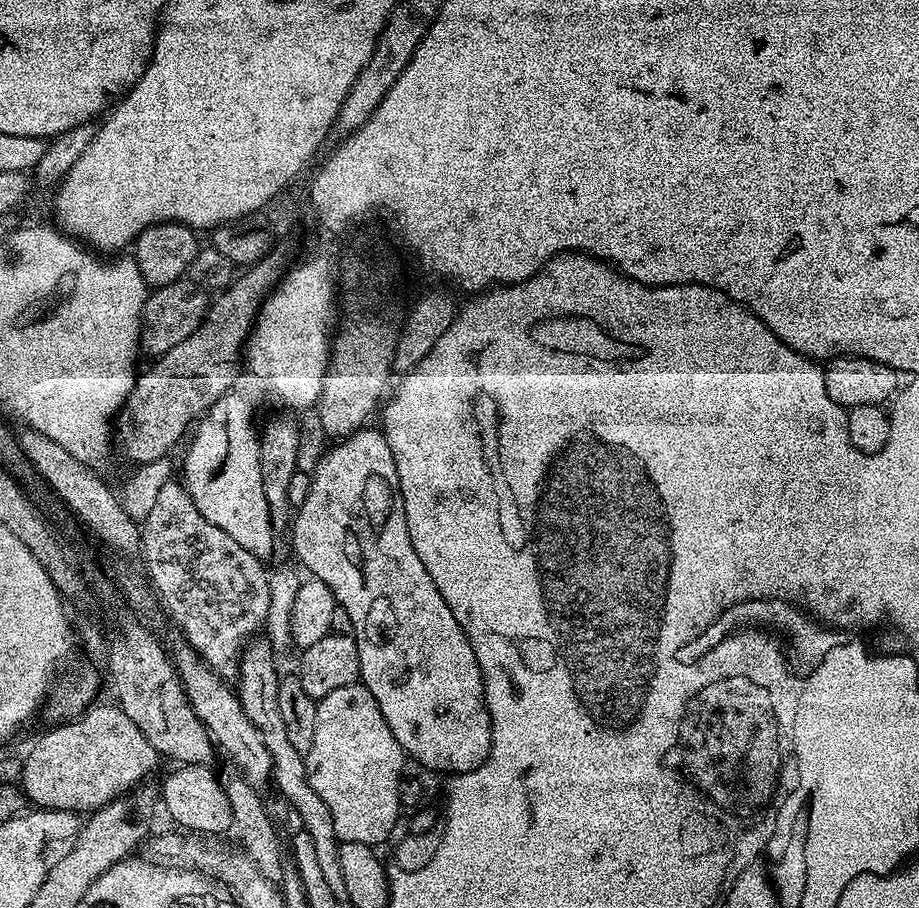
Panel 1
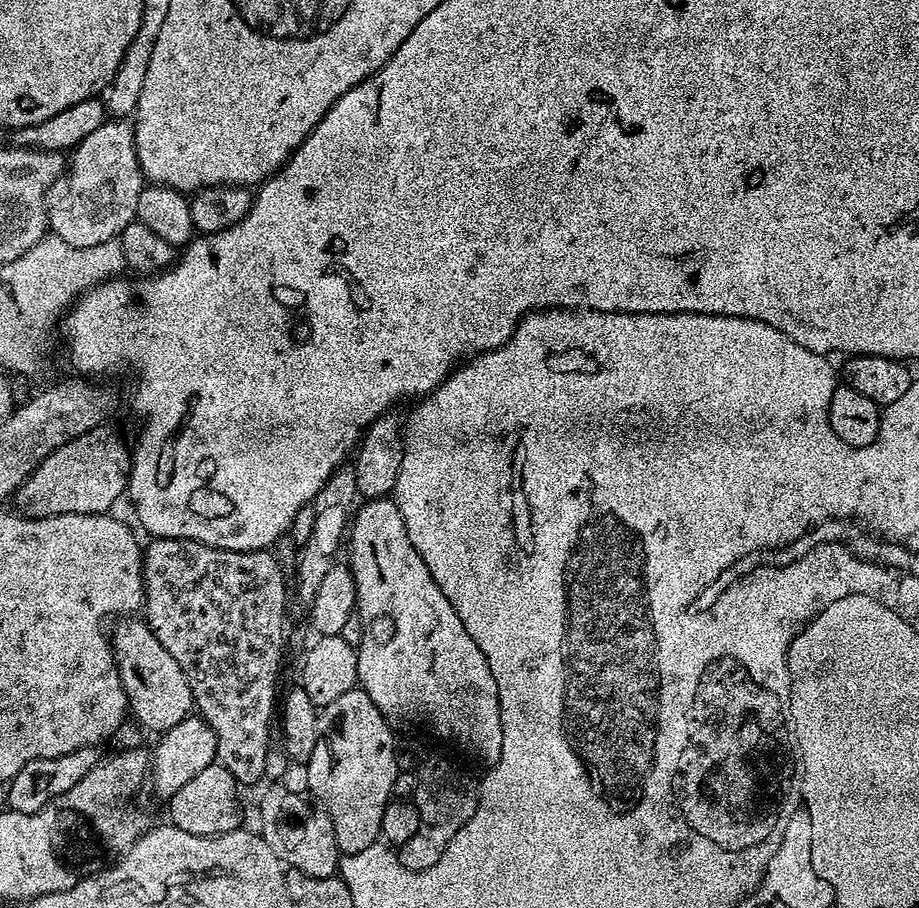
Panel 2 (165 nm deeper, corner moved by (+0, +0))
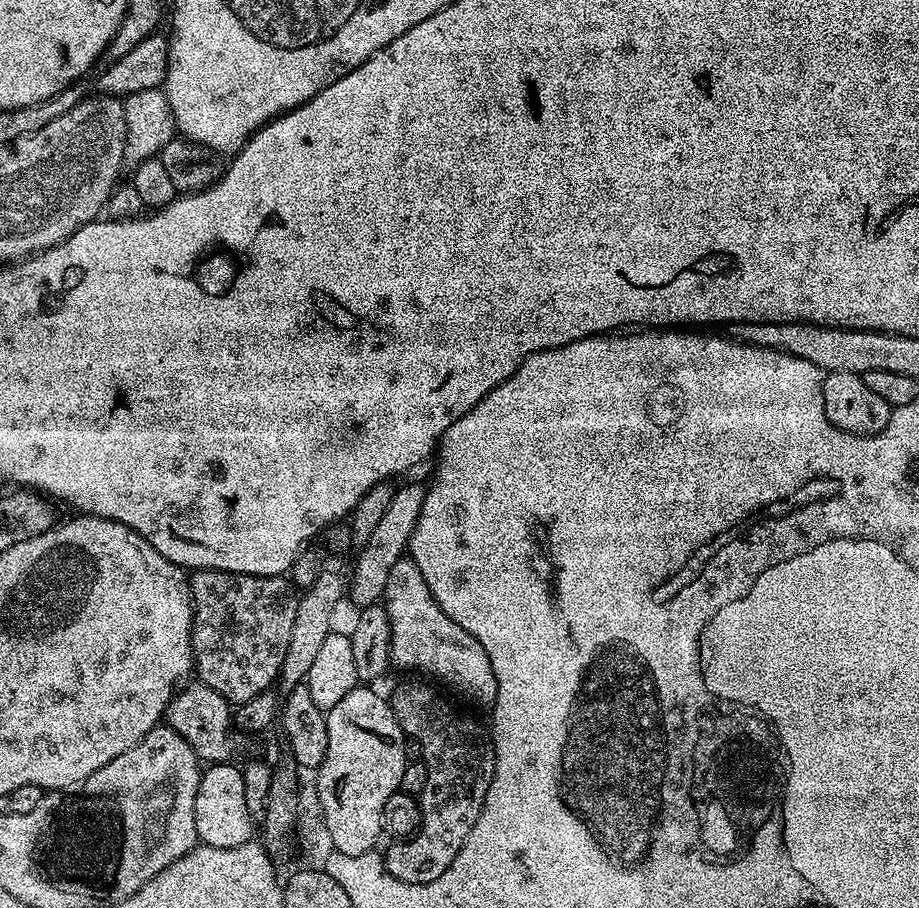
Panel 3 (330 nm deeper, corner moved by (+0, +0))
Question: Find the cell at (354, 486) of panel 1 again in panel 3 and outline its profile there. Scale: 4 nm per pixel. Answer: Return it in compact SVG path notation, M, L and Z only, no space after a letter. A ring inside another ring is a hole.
M401 558L394 562L390 578L386 578L386 590L382 605L389 618L389 654L393 665L408 672L425 672L436 680L441 680L452 692L457 692L464 700L484 710L496 703L498 682L494 678L494 666L490 666L490 656L482 650L482 642L474 634L462 630L438 606L426 578L418 570L411 558Z

